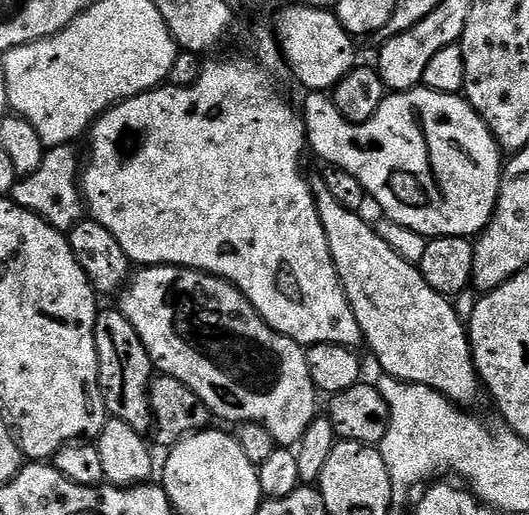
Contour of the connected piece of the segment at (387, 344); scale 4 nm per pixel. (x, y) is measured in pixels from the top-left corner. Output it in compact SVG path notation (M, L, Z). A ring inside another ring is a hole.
M310 176L309 186L341 286L361 328L364 344L373 348L381 364L380 372L400 381L431 387L453 404L469 407L483 386L473 366L467 325L457 314L453 306L456 304L436 293L423 279L418 266L395 255L361 213L341 206L327 191L324 176Z

